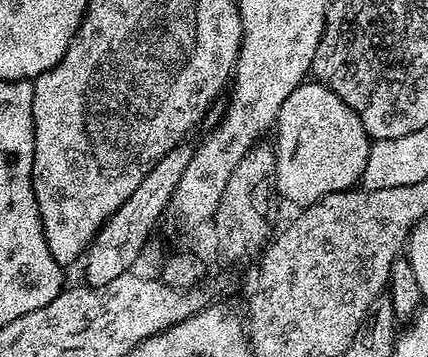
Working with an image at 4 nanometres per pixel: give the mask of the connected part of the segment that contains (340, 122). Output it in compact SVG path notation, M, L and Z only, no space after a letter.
M304 81L292 89L288 101L278 110L277 131L276 181L279 196L285 202L316 203L325 195L351 190L361 180L372 140L358 114L348 109L325 83Z

